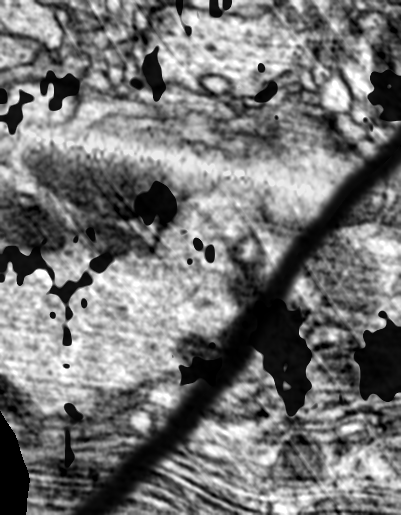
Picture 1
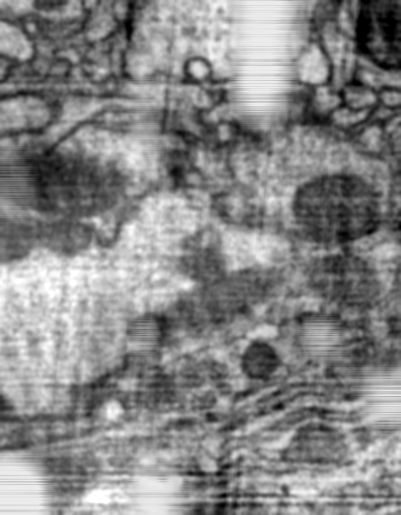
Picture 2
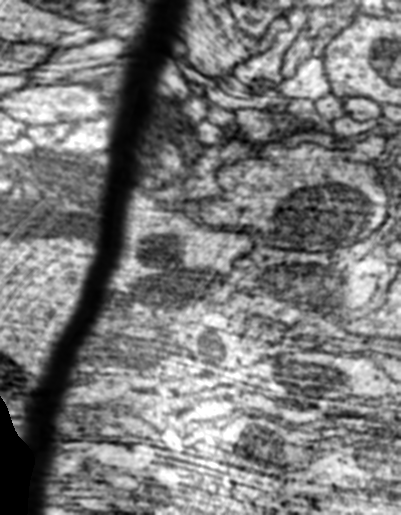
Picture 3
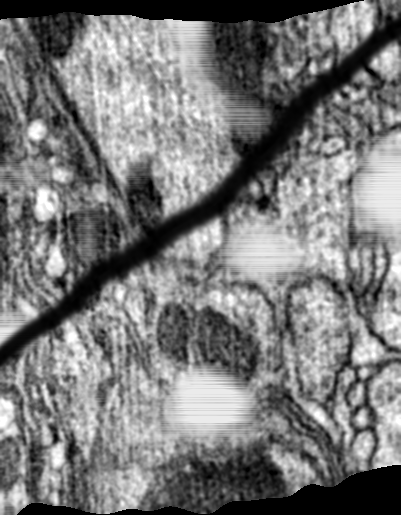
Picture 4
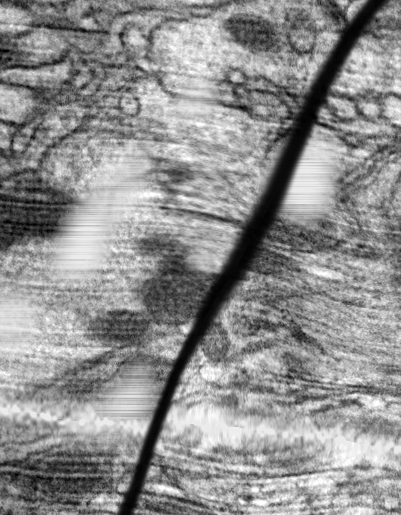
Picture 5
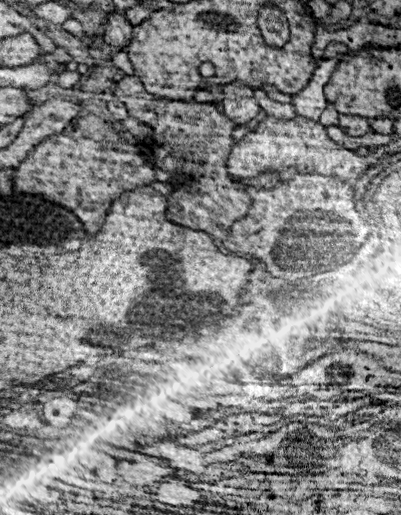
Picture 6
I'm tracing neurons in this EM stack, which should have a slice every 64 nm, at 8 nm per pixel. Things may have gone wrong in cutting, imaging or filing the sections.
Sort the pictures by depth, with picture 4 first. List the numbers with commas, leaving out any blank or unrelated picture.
4, 5, 6, 3, 2, 1

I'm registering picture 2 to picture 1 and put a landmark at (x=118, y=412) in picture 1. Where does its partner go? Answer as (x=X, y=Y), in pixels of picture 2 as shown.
(x=94, y=407)

